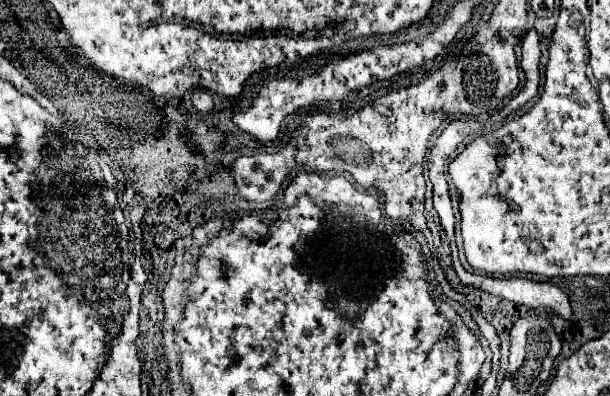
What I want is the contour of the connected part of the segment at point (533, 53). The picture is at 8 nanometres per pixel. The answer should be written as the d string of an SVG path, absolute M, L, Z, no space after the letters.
M528 30L522 40L522 60L520 66L526 74L526 84L524 88L514 96L503 108L503 119L524 106L530 98L538 94L538 82L540 82L540 72L538 72L538 62L540 62L540 38L536 30Z

